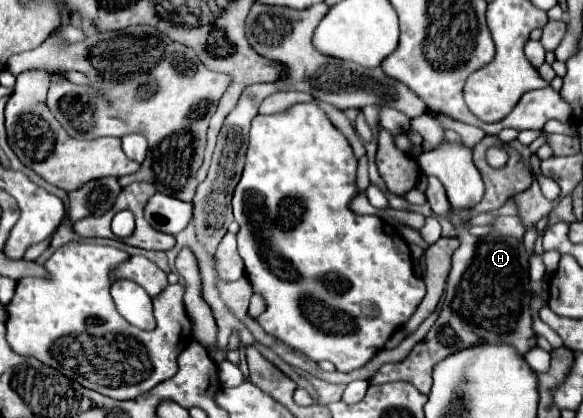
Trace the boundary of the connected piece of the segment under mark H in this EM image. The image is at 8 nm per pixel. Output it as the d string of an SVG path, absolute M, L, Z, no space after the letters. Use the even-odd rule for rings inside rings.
M429 176L429 188L425 192L431 210L437 216L447 216L449 222L457 228L457 238L461 246L453 254L453 268L447 280L447 290L441 306L441 314L425 340L421 340L405 360L383 364L377 374L369 380L373 384L387 382L409 382L419 388L423 394L431 390L431 370L435 362L447 358L447 354L455 354L455 350L463 350L473 346L473 342L507 342L515 346L521 354L529 352L535 346L535 330L533 316L529 312L529 300L533 292L529 288L529 256L519 238L511 236L483 236L477 238L469 234L469 226L461 220L445 194L439 178ZM451 330L457 334L457 344L451 344Z

